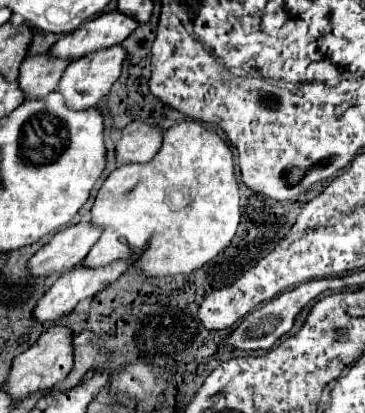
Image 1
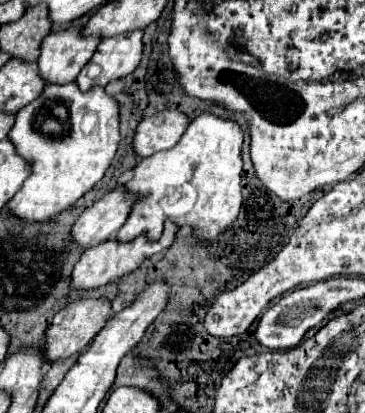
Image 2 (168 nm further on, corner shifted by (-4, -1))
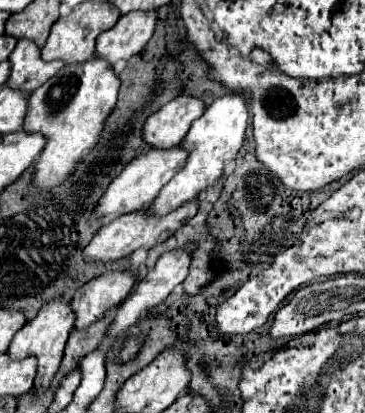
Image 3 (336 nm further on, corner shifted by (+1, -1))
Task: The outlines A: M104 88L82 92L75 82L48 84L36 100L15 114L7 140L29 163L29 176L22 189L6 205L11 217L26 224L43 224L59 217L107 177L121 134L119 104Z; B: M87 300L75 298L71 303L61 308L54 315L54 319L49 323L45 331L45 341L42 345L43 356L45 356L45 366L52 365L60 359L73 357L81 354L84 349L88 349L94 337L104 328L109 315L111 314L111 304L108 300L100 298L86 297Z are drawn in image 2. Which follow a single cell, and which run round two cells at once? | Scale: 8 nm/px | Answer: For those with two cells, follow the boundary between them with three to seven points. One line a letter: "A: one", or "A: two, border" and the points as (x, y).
A: one
B: one

